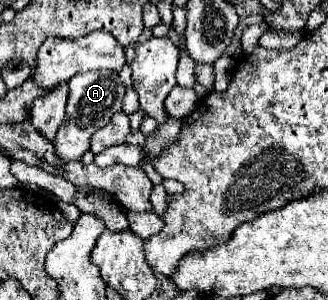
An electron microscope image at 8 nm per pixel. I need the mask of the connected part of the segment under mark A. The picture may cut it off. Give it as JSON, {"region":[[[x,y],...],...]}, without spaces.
{"region":[[[90,71],[74,75],[68,81],[68,103],[66,103],[66,119],[56,133],[56,153],[62,161],[80,161],[84,151],[90,149],[90,135],[104,127],[114,113],[122,111],[122,99],[126,95],[126,87],[120,81],[116,71]]]}

